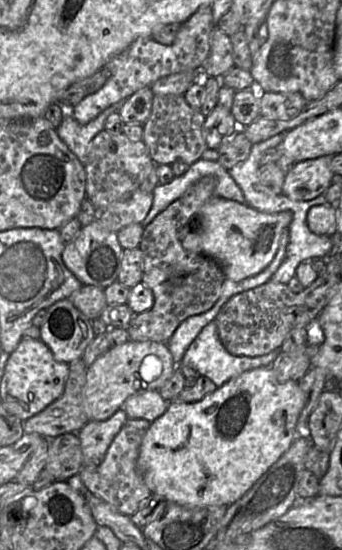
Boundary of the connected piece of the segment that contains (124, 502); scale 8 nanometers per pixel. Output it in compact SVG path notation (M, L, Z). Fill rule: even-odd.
M128 418L112 440L101 463L96 467L82 467L78 473L88 491L128 516L136 513L152 494L137 468L139 448L150 425L151 422L145 419Z

